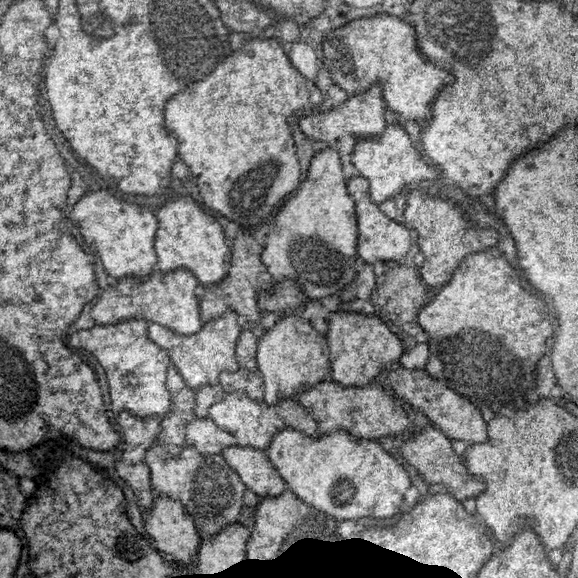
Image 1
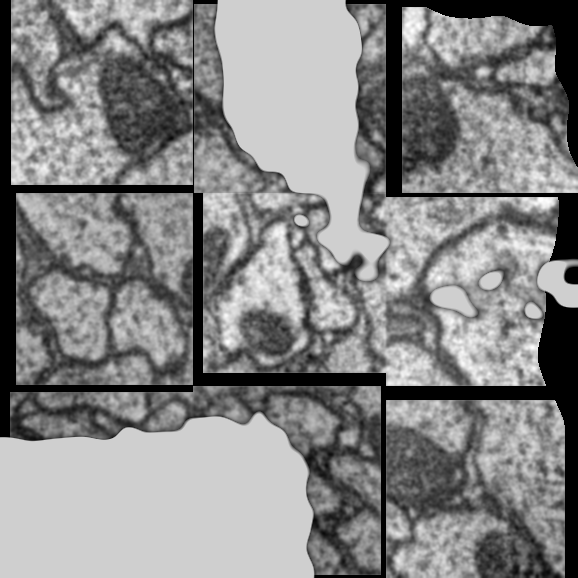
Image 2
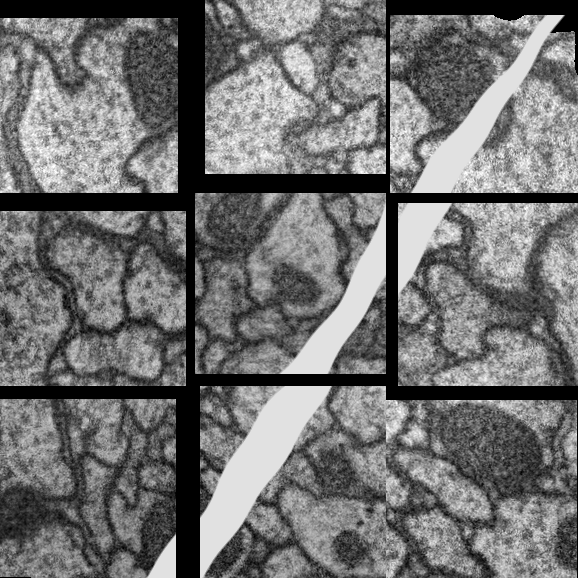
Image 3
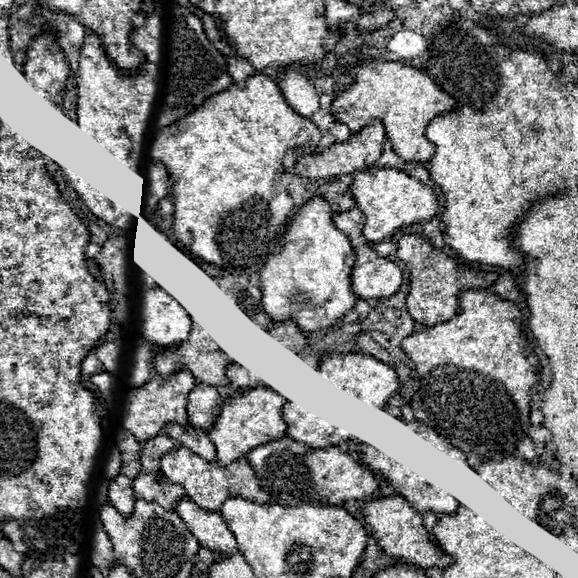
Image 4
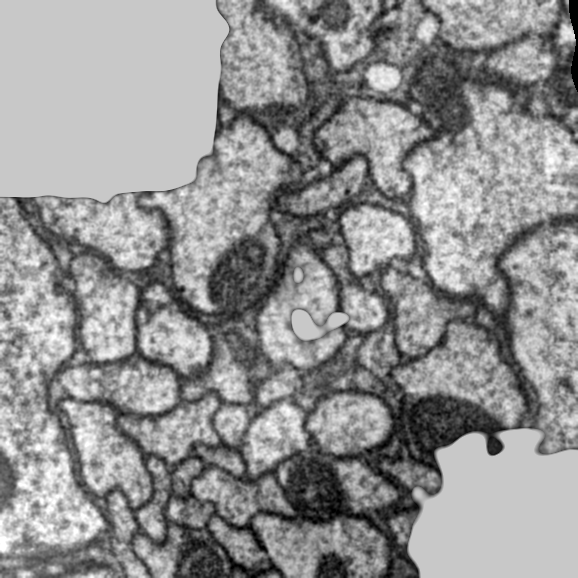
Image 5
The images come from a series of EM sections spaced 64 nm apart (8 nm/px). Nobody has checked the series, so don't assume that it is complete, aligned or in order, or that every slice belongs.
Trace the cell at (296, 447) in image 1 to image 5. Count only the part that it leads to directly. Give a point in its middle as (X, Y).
(342, 560)

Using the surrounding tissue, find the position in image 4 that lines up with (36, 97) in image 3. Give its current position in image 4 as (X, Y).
(87, 72)

